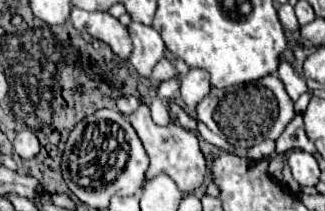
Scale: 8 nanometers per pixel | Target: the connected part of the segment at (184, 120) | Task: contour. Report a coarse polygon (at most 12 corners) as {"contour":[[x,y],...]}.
{"contour":[[169,98],[169,110],[183,128],[197,132],[197,120]]}

